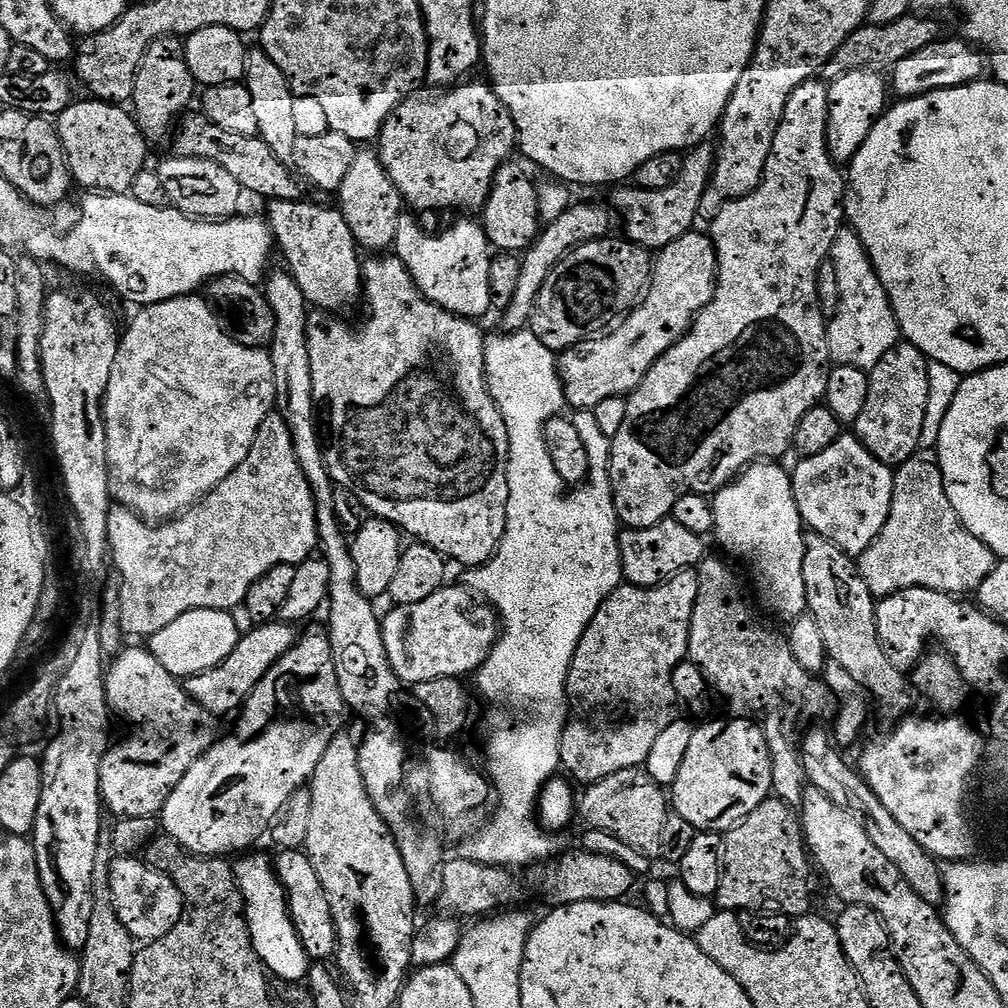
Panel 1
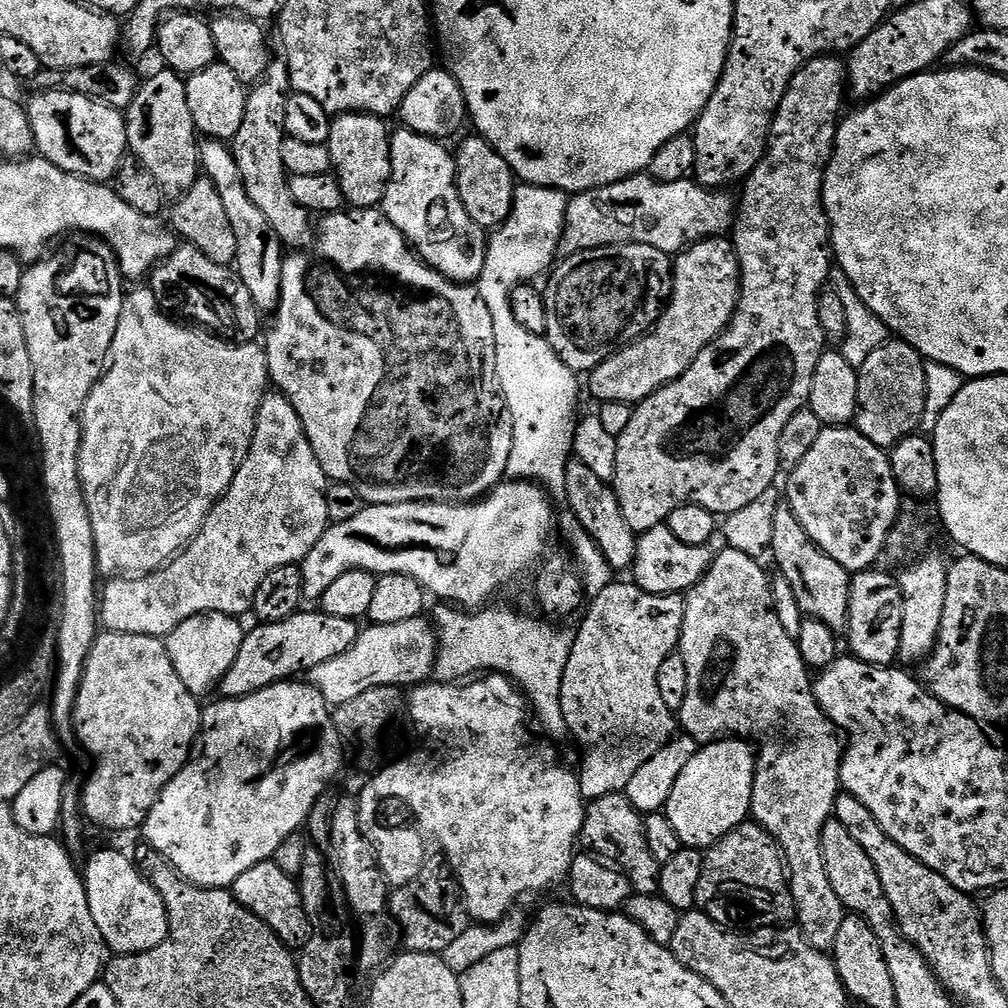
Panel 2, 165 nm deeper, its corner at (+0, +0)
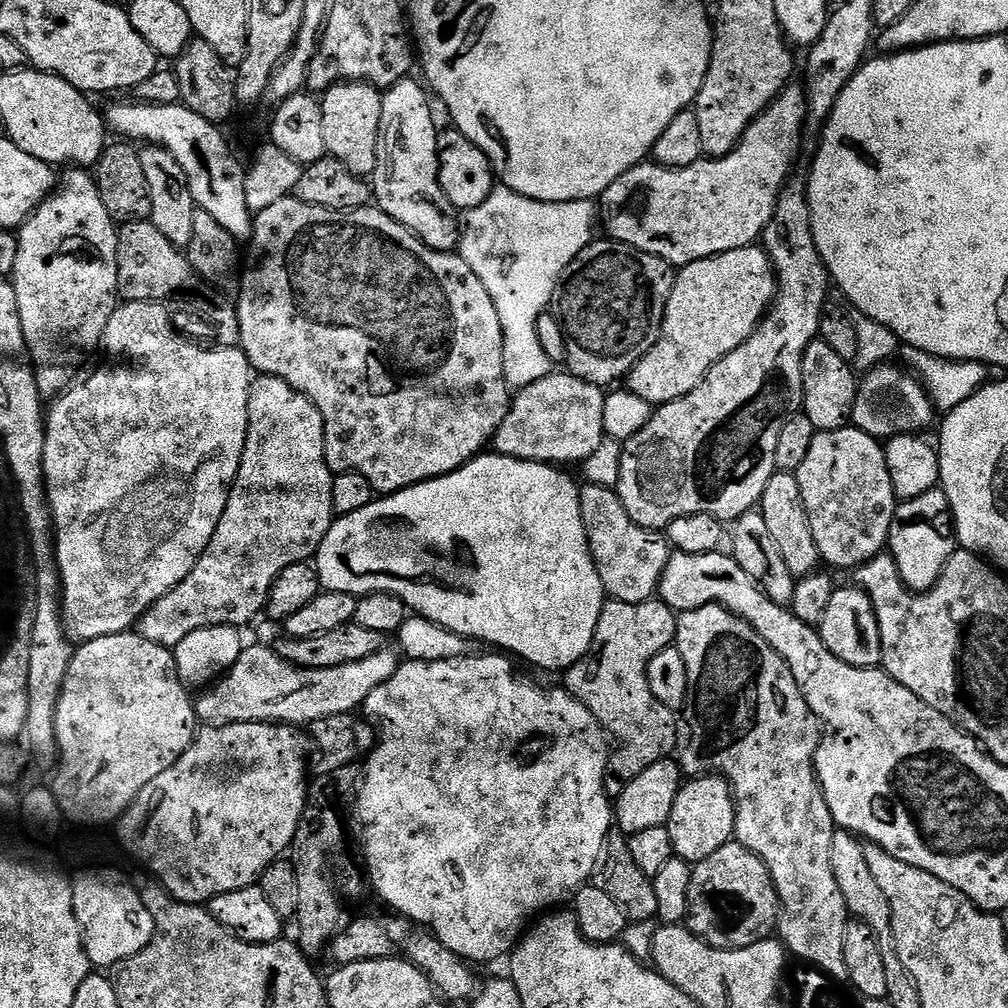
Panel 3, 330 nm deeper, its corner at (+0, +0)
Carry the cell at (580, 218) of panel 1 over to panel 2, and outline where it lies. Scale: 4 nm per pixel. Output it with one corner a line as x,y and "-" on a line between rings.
647,174
631,176
629,180
614,182
610,186
577,192
568,202
559,255
573,256
579,252
605,248
611,244
649,244
663,252
679,254
691,244
698,243
699,240
708,240
711,236
723,237
731,233
736,223
738,204
728,195
729,193
724,190
703,188
692,178
667,184
658,182
653,176

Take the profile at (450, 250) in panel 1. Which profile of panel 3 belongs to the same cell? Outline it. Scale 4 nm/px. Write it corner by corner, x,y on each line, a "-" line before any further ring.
399,80
393,88
383,93
382,122
378,126
378,166
370,177
374,204
387,216
394,218
394,222
409,228
426,246
439,252
456,252
460,246
462,224
451,216
453,213
440,185
440,132
436,128
435,118
432,117
432,108
428,105
429,93
425,85
417,80

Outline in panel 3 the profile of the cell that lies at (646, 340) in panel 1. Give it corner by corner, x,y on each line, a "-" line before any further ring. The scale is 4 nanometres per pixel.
760,246
730,250
717,256
702,258
698,262
690,262
685,268
679,269
670,302
666,302
660,341
628,372
627,391
638,394
638,398
646,398
646,402
653,406
674,402
690,394
690,390
702,383
715,364
722,362
726,354
738,350
742,342
756,333
756,327
763,320
764,313
772,307
772,301
777,295
778,281
776,271
772,269
772,259

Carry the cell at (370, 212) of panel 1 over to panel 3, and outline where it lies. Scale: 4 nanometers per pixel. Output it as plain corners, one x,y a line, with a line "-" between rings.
367,82
336,84
320,100
326,153
338,158
356,176
371,177
378,166
378,126
382,122
383,101
381,89

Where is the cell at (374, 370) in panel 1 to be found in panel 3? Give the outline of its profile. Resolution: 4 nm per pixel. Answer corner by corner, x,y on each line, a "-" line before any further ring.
295,198
279,200
278,202
274,202
274,206
266,206
266,210
255,213
250,247
256,252
261,252
264,257
245,276
243,273
242,283
238,288
240,300
237,299
235,301
238,326
240,327
240,343
238,346
246,354
246,358
250,362
252,369
259,373
259,375
282,378
287,384
294,386
294,390
306,394
310,398
310,402
314,402
314,406
318,406
318,410
324,419
324,453
326,454
326,462
333,473
357,472
358,474
362,474
362,478
370,478
370,486
374,486
377,493
391,494
393,492
400,492
403,488
421,484
424,480
437,480
439,476
456,472
461,466
468,464
473,458
481,455
495,441
498,426
502,426
502,422
508,413
508,407
511,406
514,399
510,386
504,377
504,335
502,334
502,322
498,322
498,310
494,310
494,298
490,298
486,286
482,286
482,278
478,278
478,274
474,274
474,270
470,270
470,266
465,262
463,256
456,252
439,252
430,246
426,246
409,228
402,226
398,222
394,222
394,218
390,218
385,212
380,211
375,206
355,208
353,212
335,212
322,206
310,206
306,202

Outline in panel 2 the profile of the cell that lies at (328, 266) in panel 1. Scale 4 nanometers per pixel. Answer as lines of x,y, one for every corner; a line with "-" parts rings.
282,58
273,59
264,77
257,84
251,85
242,126
230,141
230,147
238,162
238,170
242,170
242,182
246,186
246,194
250,194
250,202
254,202
254,206
266,214
266,222
274,226
281,245
296,250
309,243
314,232
314,220
305,208
294,202
288,189
289,175
284,171
282,162
286,102
291,92
288,64

